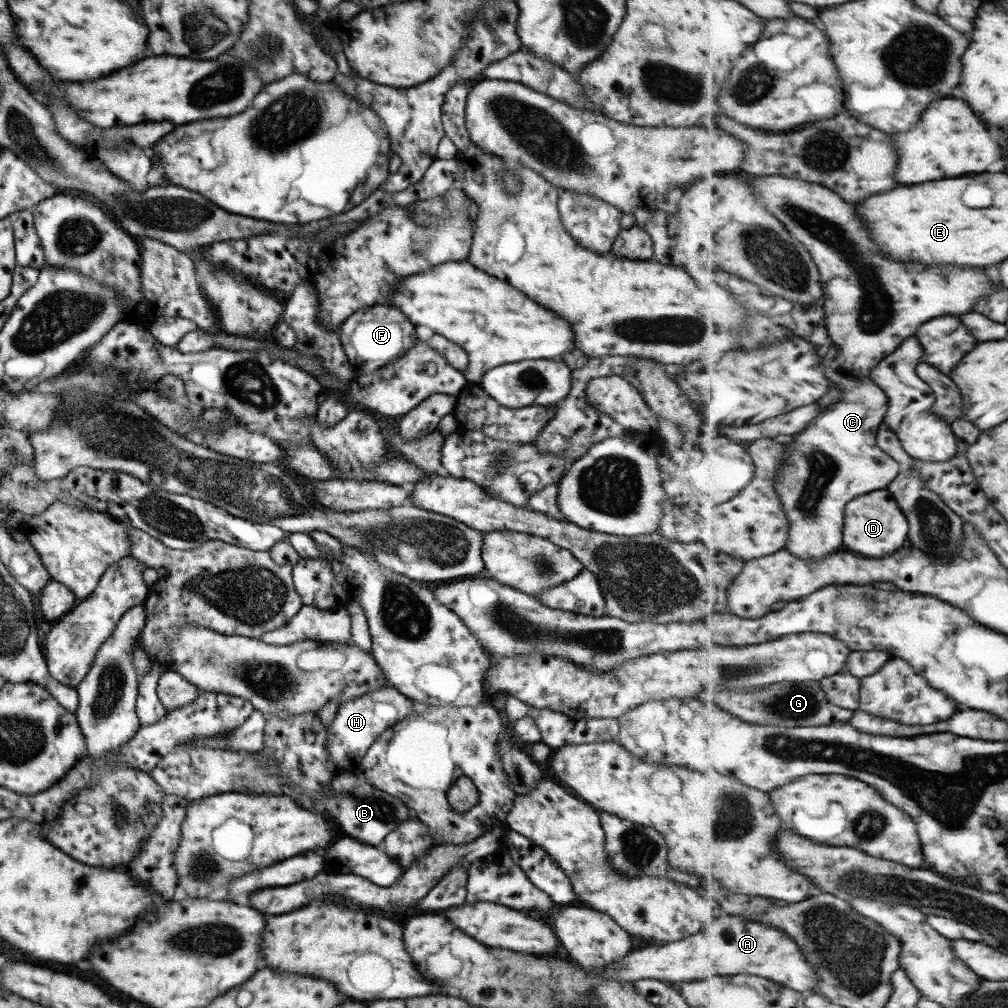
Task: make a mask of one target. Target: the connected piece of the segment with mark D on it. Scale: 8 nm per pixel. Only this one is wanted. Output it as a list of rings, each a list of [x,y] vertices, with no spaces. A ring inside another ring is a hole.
[[[874,490],[872,493],[855,497],[846,506],[844,549],[869,558],[883,558],[905,546],[909,529],[909,519],[889,490]]]

